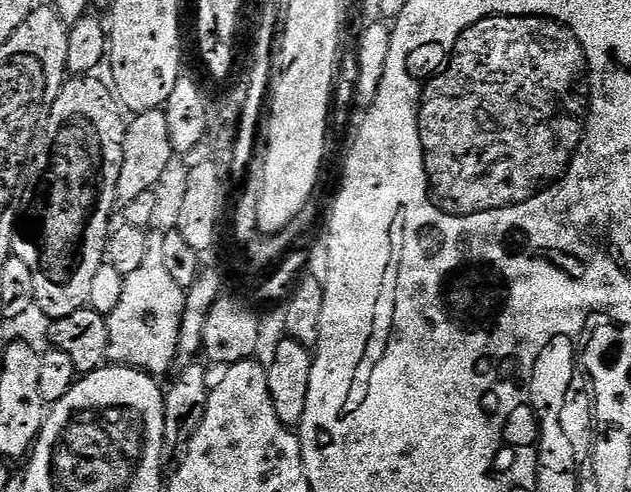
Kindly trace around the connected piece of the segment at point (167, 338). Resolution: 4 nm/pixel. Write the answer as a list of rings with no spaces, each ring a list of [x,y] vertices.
[[[162,235],[151,236],[145,262],[141,262],[133,274],[123,277],[123,281],[125,290],[121,294],[121,303],[107,317],[111,338],[110,359],[129,362],[130,367],[139,368],[143,372],[167,372],[171,363],[176,363],[179,354],[179,331],[187,297],[184,288],[173,280],[173,274],[169,274],[165,266]]]

